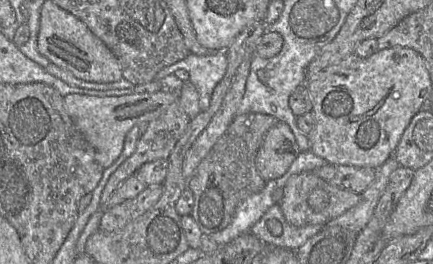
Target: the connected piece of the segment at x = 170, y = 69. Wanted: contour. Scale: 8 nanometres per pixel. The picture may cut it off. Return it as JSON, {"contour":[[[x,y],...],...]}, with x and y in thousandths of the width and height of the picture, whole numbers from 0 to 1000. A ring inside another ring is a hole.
{"contour":[[[494,197],[485,208],[436,205],[425,223],[372,261],[358,288],[358,303],[372,303],[413,265],[436,277],[436,311],[455,311],[462,326],[460,360],[467,356],[476,386],[478,417],[485,402],[483,364],[492,352],[501,318],[515,299],[524,265],[522,197]]]}

